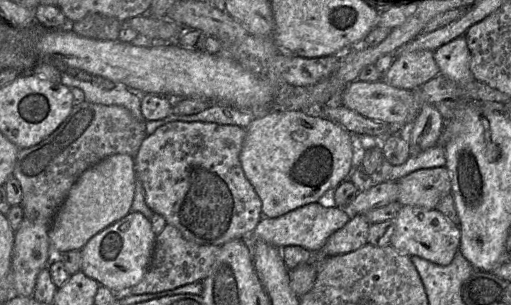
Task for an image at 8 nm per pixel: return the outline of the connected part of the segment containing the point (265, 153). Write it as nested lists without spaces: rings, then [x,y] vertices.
[[[274,110],[252,120],[245,128],[245,132],[245,138],[239,158],[246,178],[251,183],[261,200],[262,217],[277,218],[302,206],[316,203],[324,195],[329,195],[330,197],[330,194],[339,184],[341,184],[341,182],[348,180],[354,167],[359,167],[359,161],[357,161],[357,157],[352,147],[351,133],[341,125],[335,124],[326,118],[310,116],[303,111]]]

